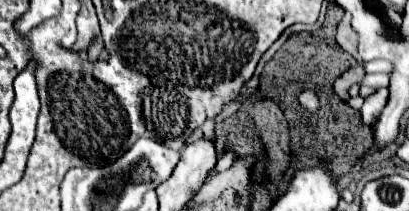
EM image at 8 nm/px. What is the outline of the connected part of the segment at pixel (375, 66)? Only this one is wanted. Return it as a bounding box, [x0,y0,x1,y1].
[364,60,393,76]

